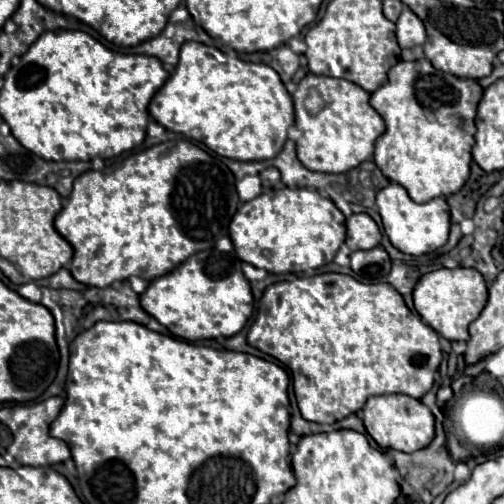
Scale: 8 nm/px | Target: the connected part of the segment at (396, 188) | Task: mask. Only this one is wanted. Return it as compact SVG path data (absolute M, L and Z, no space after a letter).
M391 182L387 188L383 188L377 194L377 208L383 218L383 230L389 238L389 242L403 254L423 256L423 254L429 254L429 252L441 248L447 242L451 220L449 220L449 206L447 206L445 198L433 198L425 204L417 204L409 198L409 194L403 186Z

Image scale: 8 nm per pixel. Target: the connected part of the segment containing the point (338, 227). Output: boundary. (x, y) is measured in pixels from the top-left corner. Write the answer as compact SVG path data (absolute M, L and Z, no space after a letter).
M281 188L241 204L237 216L233 216L233 224L229 224L229 236L243 262L271 274L299 274L317 270L335 258L339 246L345 242L345 216L317 190Z

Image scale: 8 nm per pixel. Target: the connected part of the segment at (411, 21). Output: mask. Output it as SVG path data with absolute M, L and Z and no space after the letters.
M405 6L397 20L397 42L401 48L411 48L423 44L427 38L423 22Z

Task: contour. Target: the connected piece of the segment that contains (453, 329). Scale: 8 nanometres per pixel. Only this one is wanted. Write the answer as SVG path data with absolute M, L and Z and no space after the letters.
M439 268L425 274L415 290L413 302L419 316L443 338L449 342L467 342L469 340L469 324L481 314L487 302L487 284L485 278L473 268Z

